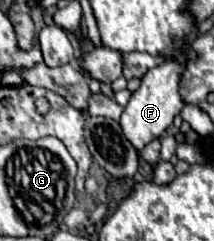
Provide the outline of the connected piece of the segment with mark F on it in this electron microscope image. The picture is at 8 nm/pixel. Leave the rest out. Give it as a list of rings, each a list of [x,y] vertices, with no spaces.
[[[165,62],[157,68],[151,68],[143,80],[139,90],[131,96],[129,104],[125,106],[121,114],[121,128],[127,140],[133,144],[133,148],[139,152],[145,144],[149,144],[155,138],[161,138],[163,132],[173,124],[173,118],[181,112],[183,100],[179,96],[179,78],[181,78],[181,64],[179,62]]]

